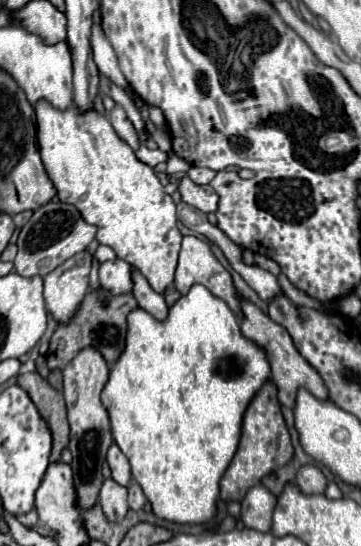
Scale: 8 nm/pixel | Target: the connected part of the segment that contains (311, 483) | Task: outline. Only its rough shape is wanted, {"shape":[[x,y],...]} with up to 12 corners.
{"shape":[[314,464],[302,466],[296,486],[306,494],[326,490],[326,476]]}

